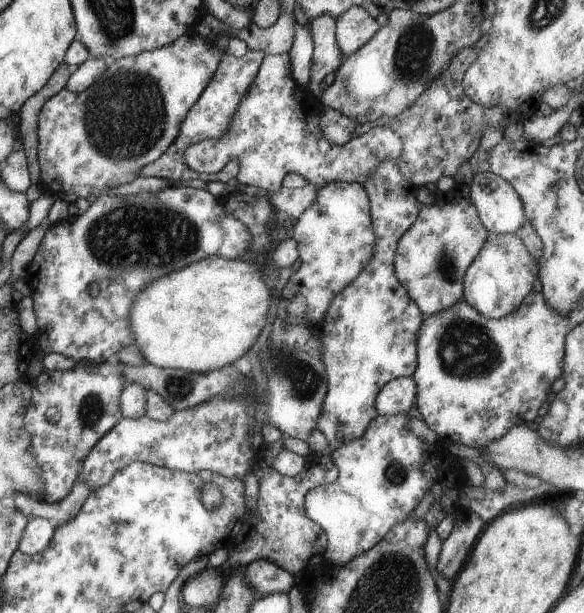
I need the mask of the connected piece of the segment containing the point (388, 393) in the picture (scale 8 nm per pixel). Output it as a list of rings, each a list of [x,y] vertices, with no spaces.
[[[399,377],[382,386],[377,398],[379,415],[413,413],[417,404],[417,383],[412,377]]]

